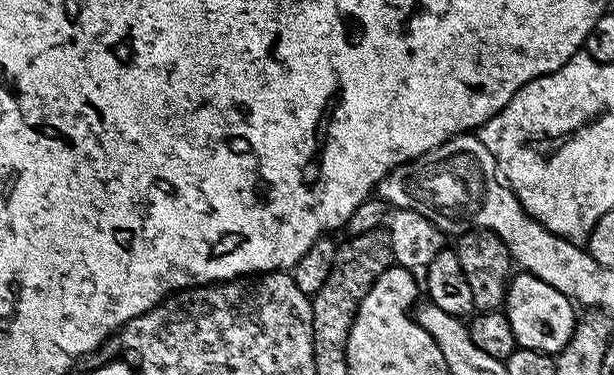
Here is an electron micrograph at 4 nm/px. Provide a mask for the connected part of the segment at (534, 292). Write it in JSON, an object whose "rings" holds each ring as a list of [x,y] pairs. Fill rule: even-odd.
{"rings":[[[519,272],[507,283],[505,313],[509,328],[513,328],[516,347],[524,350],[538,350],[540,354],[557,356],[569,344],[577,321],[576,307],[557,288],[545,284],[537,276]]]}

